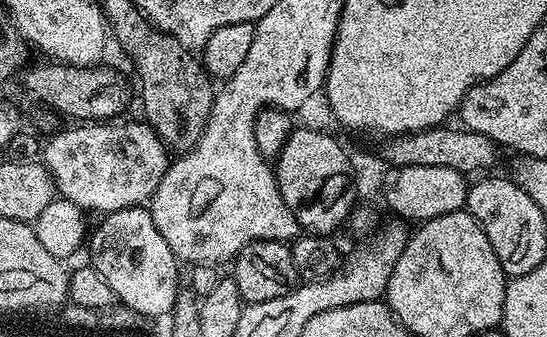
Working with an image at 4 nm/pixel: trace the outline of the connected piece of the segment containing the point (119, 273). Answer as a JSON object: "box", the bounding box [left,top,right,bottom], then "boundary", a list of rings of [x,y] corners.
{"box":[88,207,178,316],"boundary":[[[125,207],[107,213],[88,238],[91,267],[103,275],[115,297],[127,308],[145,316],[173,312],[178,300],[178,259],[156,228],[147,207]]]}

